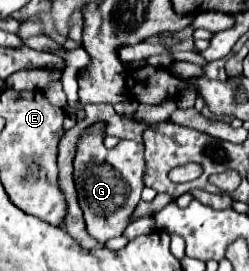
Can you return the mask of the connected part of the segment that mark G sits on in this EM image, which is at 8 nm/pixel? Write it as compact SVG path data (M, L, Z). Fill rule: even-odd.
M96 122L78 140L78 150L74 156L74 186L78 192L78 204L84 212L84 222L88 234L106 242L114 236L120 236L124 228L130 224L130 216L140 202L140 194L144 188L144 146L132 140L122 140L114 150L104 146L104 122Z

